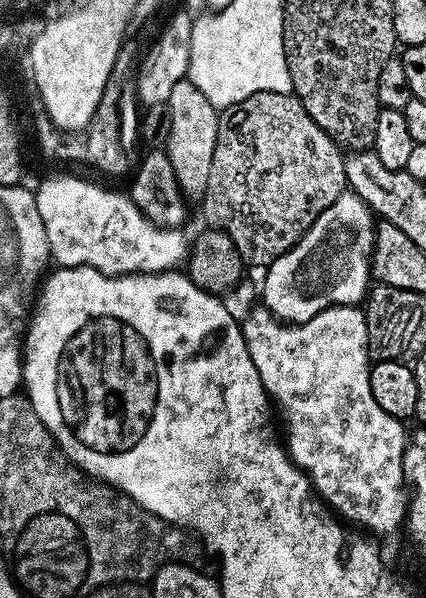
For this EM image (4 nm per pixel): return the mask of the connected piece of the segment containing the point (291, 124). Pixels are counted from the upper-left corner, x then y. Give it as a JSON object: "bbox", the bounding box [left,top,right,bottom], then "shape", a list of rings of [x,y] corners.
{"bbox":[202,91,347,267],"shape":[[[274,91],[255,93],[250,95],[250,99],[242,99],[242,103],[219,110],[219,115],[218,143],[214,143],[214,163],[210,163],[210,183],[206,183],[202,202],[204,217],[208,220],[205,222],[209,226],[221,229],[226,235],[230,235],[230,239],[234,239],[234,247],[238,247],[242,259],[249,266],[267,267],[274,259],[278,259],[283,253],[293,249],[300,242],[305,231],[314,223],[314,219],[318,219],[318,215],[322,215],[322,211],[326,211],[326,207],[330,207],[330,203],[334,203],[334,199],[338,199],[338,195],[345,192],[347,179],[344,170],[345,154],[341,147],[332,141],[330,135],[314,123],[314,119],[306,113],[302,103],[292,93],[275,93]]]}

